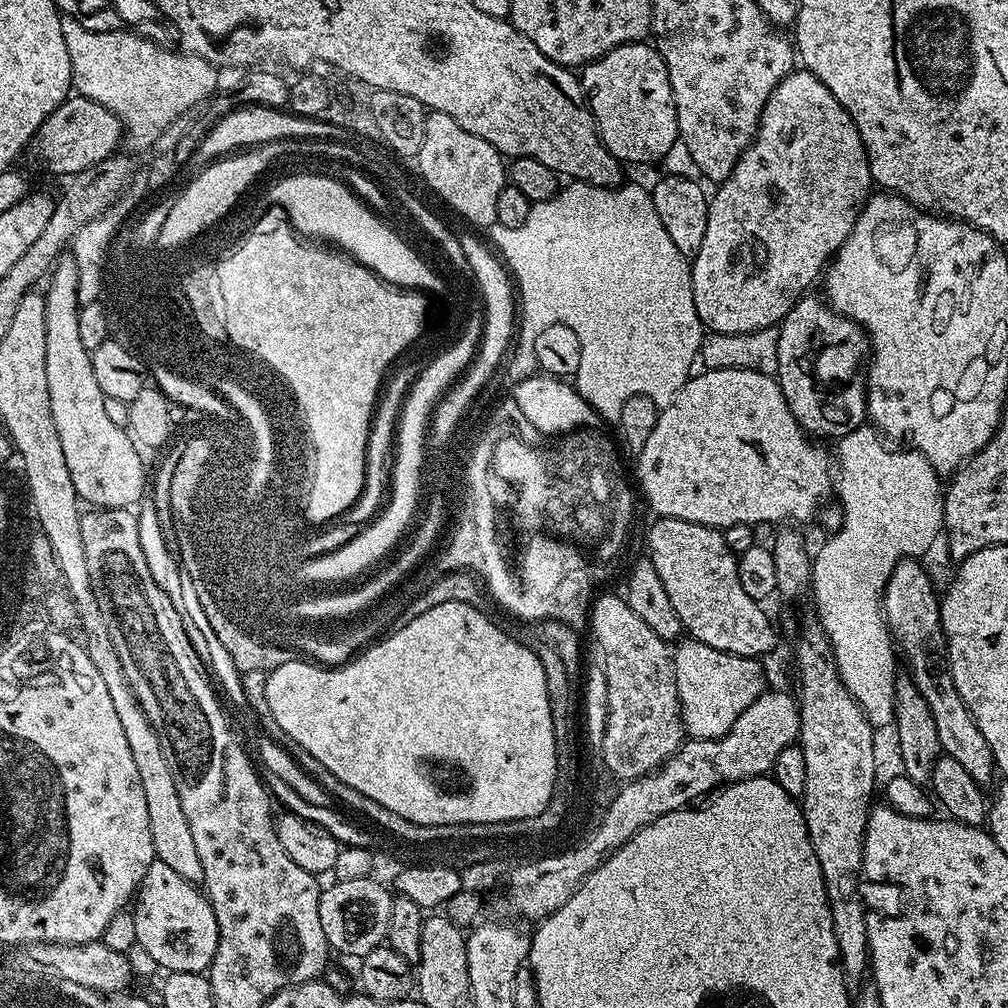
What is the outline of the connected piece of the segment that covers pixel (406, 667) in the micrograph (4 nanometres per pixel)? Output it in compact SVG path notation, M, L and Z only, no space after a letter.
M442 602L426 614L407 621L392 635L383 637L373 648L361 651L346 664L336 667L321 666L304 658L293 658L285 665L268 672L264 687L264 697L270 706L270 714L282 730L306 749L334 778L354 786L358 794L374 798L378 806L394 810L402 818L418 824L458 824L458 823L508 823L510 820L534 818L549 802L558 788L556 739L550 714L550 702L546 690L546 674L542 662L527 643L519 644L512 636L507 636L496 624L491 624L476 604L466 602Z

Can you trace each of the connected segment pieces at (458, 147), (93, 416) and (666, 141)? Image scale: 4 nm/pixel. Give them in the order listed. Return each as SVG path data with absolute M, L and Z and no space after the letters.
M429 111L426 118L426 134L424 134L418 169L428 176L428 180L439 188L440 194L452 202L453 213L473 224L473 229L491 229L496 224L498 214L498 194L502 194L506 183L506 160L500 151L486 138L478 138L478 134L470 134L470 130L462 130L450 114Z
M61 255L55 261L47 284L44 292L46 382L50 386L54 426L58 426L62 454L66 454L66 470L70 470L74 490L85 505L97 509L132 508L139 505L146 492L144 464L140 461L142 452L125 429L110 422L102 407L105 395L98 386L98 378L94 378L92 353L84 349L78 335L78 314L82 305L78 298L78 270L71 255Z
M637 42L618 46L606 55L599 56L591 64L583 65L578 79L586 93L588 111L596 119L600 140L608 147L610 154L616 156L617 160L625 165L652 164L655 160L662 159L672 147L677 147L678 122L670 74L666 70L666 62L651 43Z

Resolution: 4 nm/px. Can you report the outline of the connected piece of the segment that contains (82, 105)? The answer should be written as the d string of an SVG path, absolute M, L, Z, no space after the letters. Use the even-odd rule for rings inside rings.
M76 94L64 100L44 120L34 137L39 154L54 174L70 178L113 155L123 139L124 127L112 111Z

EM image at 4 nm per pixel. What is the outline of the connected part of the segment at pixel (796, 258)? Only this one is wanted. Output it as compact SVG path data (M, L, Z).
M793 70L770 94L766 106L760 115L760 126L756 130L756 137L738 158L734 170L726 179L719 181L720 188L710 196L708 205L708 221L706 222L706 238L702 238L702 250L691 257L692 289L694 290L694 306L698 310L698 318L708 332L738 335L750 331L762 330L764 327L779 325L784 315L794 307L797 300L809 291L812 283L821 279L822 273L829 260L835 256L837 250L846 242L846 238L854 230L858 214L864 208L874 188L874 181L870 174L870 166L866 158L866 150L862 146L862 138L858 134L858 126L850 118L850 114L826 90L826 86L813 72L807 70Z

